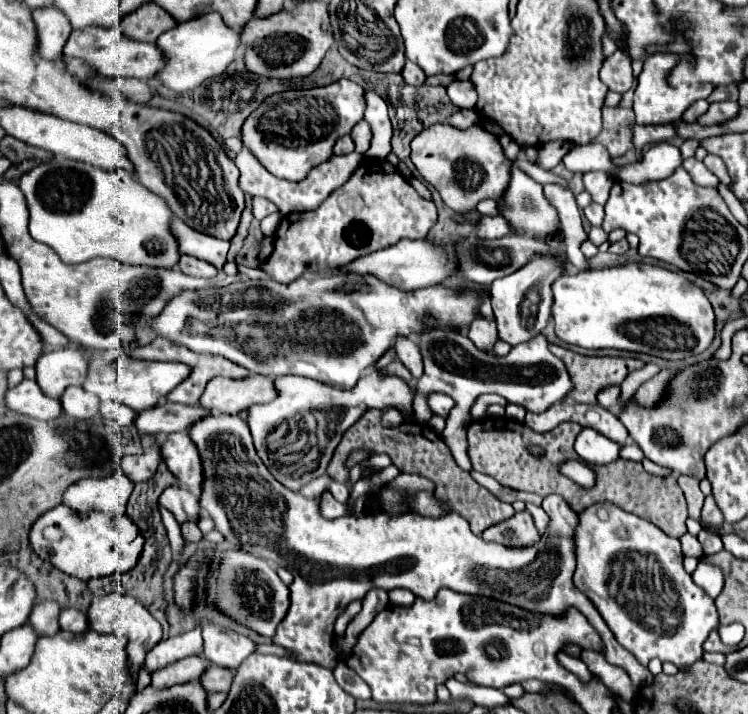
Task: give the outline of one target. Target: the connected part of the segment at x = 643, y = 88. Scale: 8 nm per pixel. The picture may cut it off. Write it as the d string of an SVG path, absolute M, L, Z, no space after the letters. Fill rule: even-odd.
M654 54L644 62L644 68L638 76L638 86L634 92L634 114L636 114L636 122L640 126L670 124L674 120L680 120L684 110L690 104L694 104L700 98L708 98L710 92L714 90L714 86L708 86L708 84L692 84L686 88L670 90L670 86L666 82L666 74L672 66L676 66L676 62L680 62L680 58L684 58L684 56L682 54Z

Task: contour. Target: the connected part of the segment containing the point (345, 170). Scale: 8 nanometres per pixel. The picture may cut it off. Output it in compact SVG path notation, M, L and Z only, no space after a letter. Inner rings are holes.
M244 146L244 148L236 154L236 158L234 158L234 162L236 162L238 170L240 170L240 188L242 188L246 194L264 196L264 198L272 200L272 202L278 206L278 210L280 210L282 214L288 214L288 212L304 212L304 210L316 210L316 208L320 206L320 202L324 202L324 200L330 196L330 192L334 192L336 188L340 188L340 186L350 178L350 174L352 174L352 172L356 170L356 166L360 164L360 160L362 160L362 156L358 156L358 154L332 156L330 160L318 164L318 166L306 176L306 180L302 180L302 182L288 182L288 180L280 180L280 178L272 176L272 174L258 162L258 158L256 158L246 146Z

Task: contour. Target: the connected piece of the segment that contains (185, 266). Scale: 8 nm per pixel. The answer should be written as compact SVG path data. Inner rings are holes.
M182 256L178 262L178 268L188 276L200 276L200 278L214 278L218 274L218 270L212 264L198 260L194 256Z

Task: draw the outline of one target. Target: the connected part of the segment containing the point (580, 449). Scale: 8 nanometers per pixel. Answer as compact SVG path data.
M582 428L582 432L576 438L574 449L588 464L610 464L618 460L620 452L620 446L616 442L608 440L592 428Z

